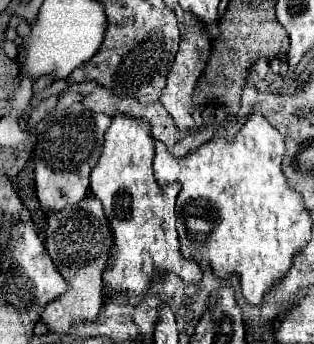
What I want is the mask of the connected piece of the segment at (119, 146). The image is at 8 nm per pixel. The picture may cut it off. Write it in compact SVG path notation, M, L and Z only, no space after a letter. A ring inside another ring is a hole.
M115 112L115 116L111 118L111 126L105 132L105 148L101 152L101 158L91 172L91 194L101 200L115 239L103 272L103 282L105 286L117 292L127 290L139 296L147 292L151 276L155 272L167 270L181 276L185 282L193 282L193 284L201 280L199 264L181 256L181 248L179 248L179 236L175 230L175 198L179 194L179 184L169 184L163 188L157 184L157 180L153 178L153 156L155 156L155 140L151 136L149 124L145 124L145 120L137 120L133 116Z

